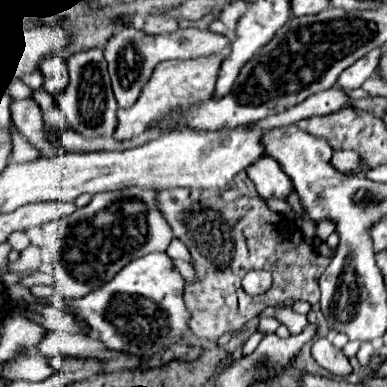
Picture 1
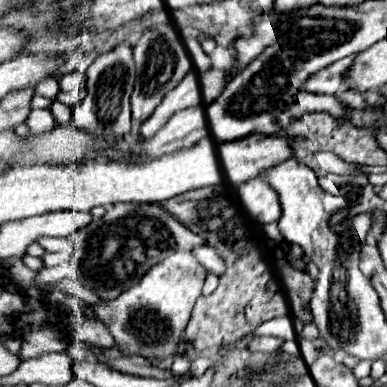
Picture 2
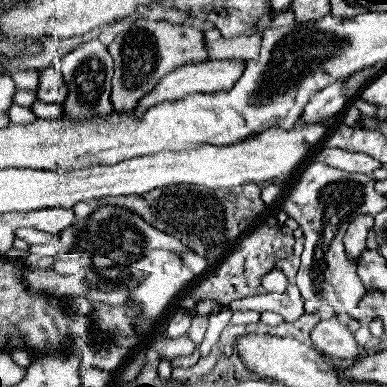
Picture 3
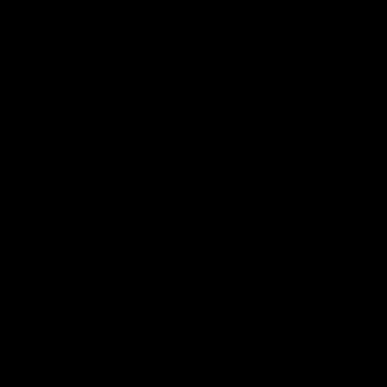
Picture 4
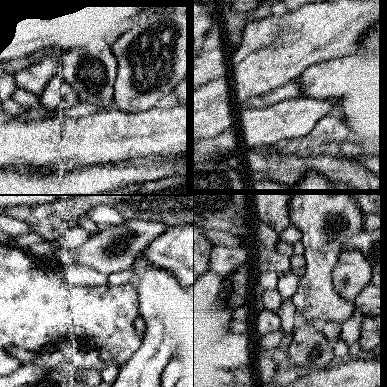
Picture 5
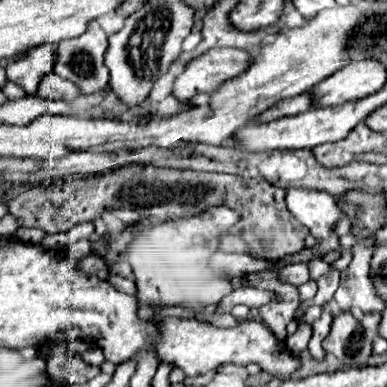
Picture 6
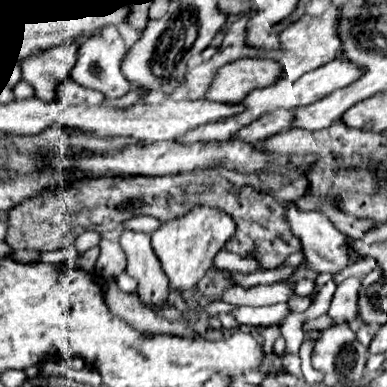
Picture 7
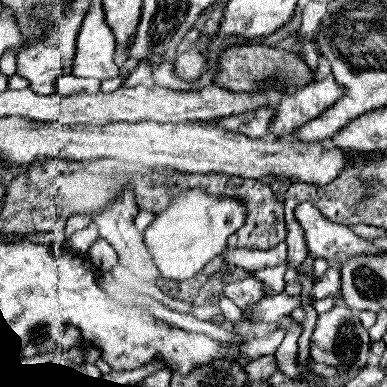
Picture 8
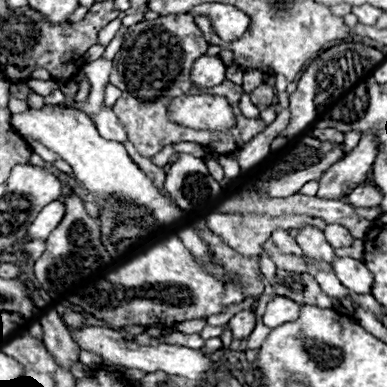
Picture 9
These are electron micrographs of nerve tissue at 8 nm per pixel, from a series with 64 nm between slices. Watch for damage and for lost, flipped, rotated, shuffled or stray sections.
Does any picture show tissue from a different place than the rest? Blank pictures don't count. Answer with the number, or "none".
9

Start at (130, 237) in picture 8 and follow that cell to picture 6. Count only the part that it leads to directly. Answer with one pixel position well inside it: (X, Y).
(156, 286)

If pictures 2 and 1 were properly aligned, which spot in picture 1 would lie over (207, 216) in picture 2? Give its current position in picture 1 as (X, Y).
(181, 217)

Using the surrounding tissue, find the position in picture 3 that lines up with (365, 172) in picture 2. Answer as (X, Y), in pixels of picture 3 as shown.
(366, 168)

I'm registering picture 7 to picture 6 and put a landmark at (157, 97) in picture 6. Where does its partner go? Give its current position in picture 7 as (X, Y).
(178, 106)

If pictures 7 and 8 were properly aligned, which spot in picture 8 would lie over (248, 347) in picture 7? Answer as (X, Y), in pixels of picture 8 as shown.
(244, 346)

